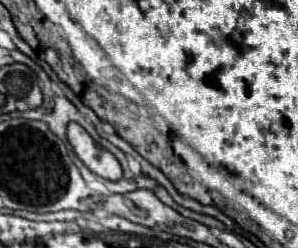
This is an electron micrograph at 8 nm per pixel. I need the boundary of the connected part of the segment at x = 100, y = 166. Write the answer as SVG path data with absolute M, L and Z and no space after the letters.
M77 122L67 126L67 140L77 154L77 158L97 176L105 180L119 180L121 178L121 166L117 158L101 148Z

